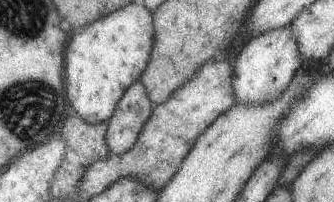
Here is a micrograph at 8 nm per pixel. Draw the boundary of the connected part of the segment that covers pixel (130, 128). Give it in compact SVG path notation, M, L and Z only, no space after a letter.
M135 80L119 98L111 118L106 121L107 146L114 154L124 154L135 146L147 118L151 116L154 105L147 96L147 90L140 80Z

